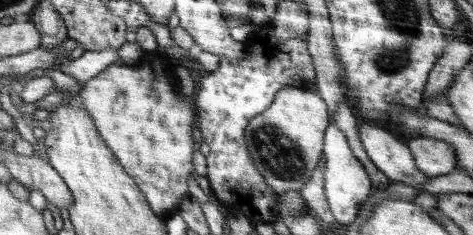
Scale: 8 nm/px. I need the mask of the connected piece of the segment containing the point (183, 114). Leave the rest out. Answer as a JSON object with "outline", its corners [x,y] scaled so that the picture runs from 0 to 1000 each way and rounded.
{"outline":[[[311,230],[313,260],[283,277],[230,277],[203,328],[173,353],[167,396],[178,464],[190,485],[201,523],[207,574],[222,600],[233,643],[245,664],[245,685],[262,732],[279,757],[304,826],[326,915],[340,932],[374,902],[378,864],[397,817],[397,757],[410,728],[406,651],[419,613],[406,591],[406,519],[416,523],[416,481],[406,413],[385,430],[368,345],[368,315],[355,306],[351,268],[342,264],[330,230]]]}

